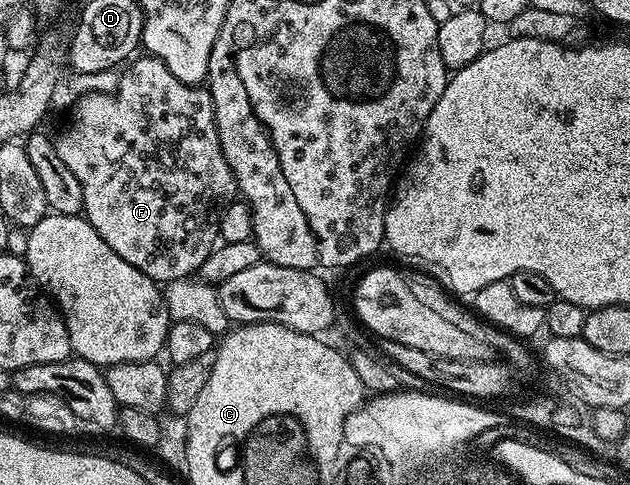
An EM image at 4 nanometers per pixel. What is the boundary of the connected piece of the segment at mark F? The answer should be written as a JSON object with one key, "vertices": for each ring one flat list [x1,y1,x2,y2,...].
{"vertices":[[142,55,134,59,122,71,120,84,112,94,89,93,79,98,74,105,75,112,69,127,55,138,56,148,61,160,71,168,72,175,79,180,83,188,83,217,95,228,95,232,105,240,116,254,121,256,127,263,134,265,139,272,143,272,158,284,168,284,196,275,200,271,203,260,218,245,221,218,226,207,231,205,238,197,237,181,227,160,223,156,223,148,217,131,217,121,214,116,214,102,209,90,203,86,191,86,183,84,177,76,174,76,167,66,152,55]]}

